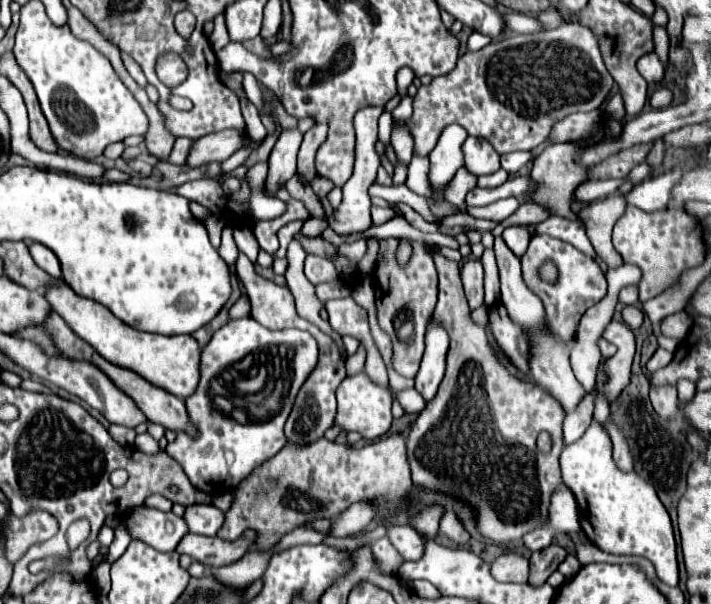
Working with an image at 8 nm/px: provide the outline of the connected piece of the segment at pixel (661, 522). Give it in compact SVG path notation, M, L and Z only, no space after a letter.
M593 420L577 442L563 448L561 472L565 486L575 494L581 528L595 546L609 554L643 556L653 562L661 582L677 586L679 568L671 518L649 482L637 472L623 472L617 468L611 456L609 434L601 424Z

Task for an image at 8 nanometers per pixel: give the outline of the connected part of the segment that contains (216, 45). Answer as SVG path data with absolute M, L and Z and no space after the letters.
M219 14L219 16L215 18L215 30L213 30L213 34L209 36L209 42L211 42L211 46L213 46L213 50L215 50L215 52L219 52L219 50L229 42L223 14Z

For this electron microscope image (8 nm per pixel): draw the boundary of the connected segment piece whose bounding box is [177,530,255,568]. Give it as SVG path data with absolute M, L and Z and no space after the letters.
M249 530L243 534L243 538L235 542L225 542L221 538L209 538L209 536L199 536L199 534L187 534L179 546L179 554L189 554L193 560L205 564L207 568L213 566L227 566L237 562L251 546L255 534Z

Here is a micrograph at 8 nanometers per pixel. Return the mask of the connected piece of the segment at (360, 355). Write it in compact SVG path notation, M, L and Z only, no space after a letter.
M359 346L357 348L357 352L353 354L353 356L349 356L347 358L347 372L349 374L355 374L355 372L361 372L363 368L365 368L365 348L363 346Z

